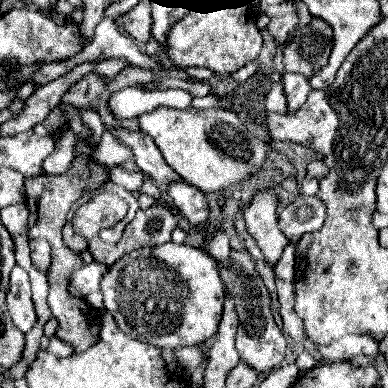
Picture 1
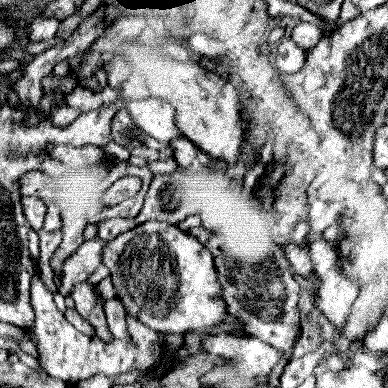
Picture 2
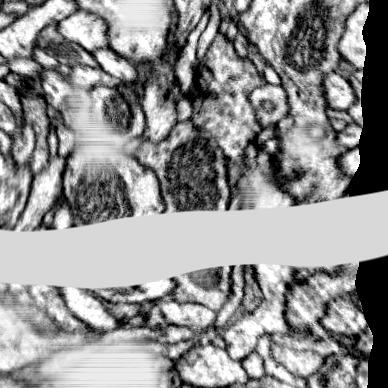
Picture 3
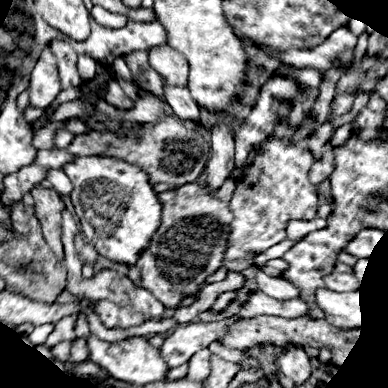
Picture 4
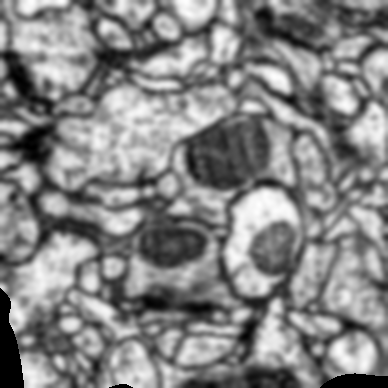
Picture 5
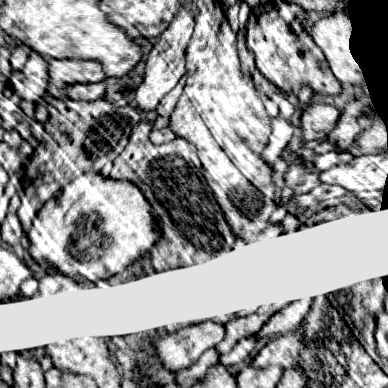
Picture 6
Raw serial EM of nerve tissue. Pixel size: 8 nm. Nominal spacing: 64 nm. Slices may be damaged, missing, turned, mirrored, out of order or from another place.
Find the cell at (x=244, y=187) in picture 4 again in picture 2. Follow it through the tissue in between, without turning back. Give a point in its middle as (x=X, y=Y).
(x=284, y=190)

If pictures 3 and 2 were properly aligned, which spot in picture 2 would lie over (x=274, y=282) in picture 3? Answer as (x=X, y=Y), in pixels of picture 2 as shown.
(x=341, y=306)

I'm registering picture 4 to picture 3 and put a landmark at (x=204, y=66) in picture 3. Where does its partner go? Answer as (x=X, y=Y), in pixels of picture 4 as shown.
(x=269, y=170)

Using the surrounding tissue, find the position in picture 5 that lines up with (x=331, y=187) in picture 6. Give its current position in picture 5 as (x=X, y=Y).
(x=211, y=25)

